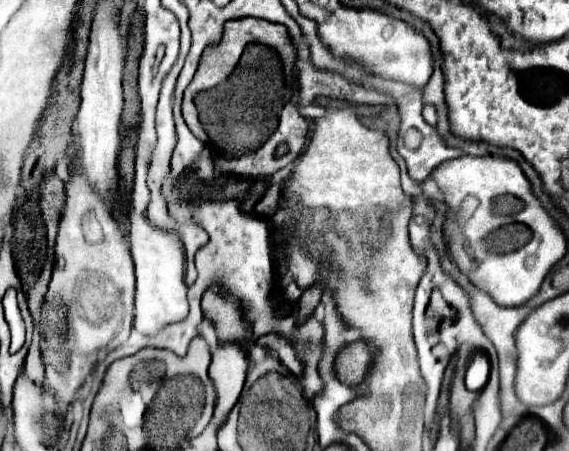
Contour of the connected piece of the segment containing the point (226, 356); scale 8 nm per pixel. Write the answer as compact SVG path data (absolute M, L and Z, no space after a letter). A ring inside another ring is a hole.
M228 343L228 345L220 345L216 349L212 363L210 363L210 371L208 371L208 375L214 383L214 389L216 389L214 415L208 425L208 429L212 433L218 433L218 429L224 425L228 413L236 405L242 385L244 385L246 369L248 369L248 359L246 359L246 353L240 349L240 345Z

